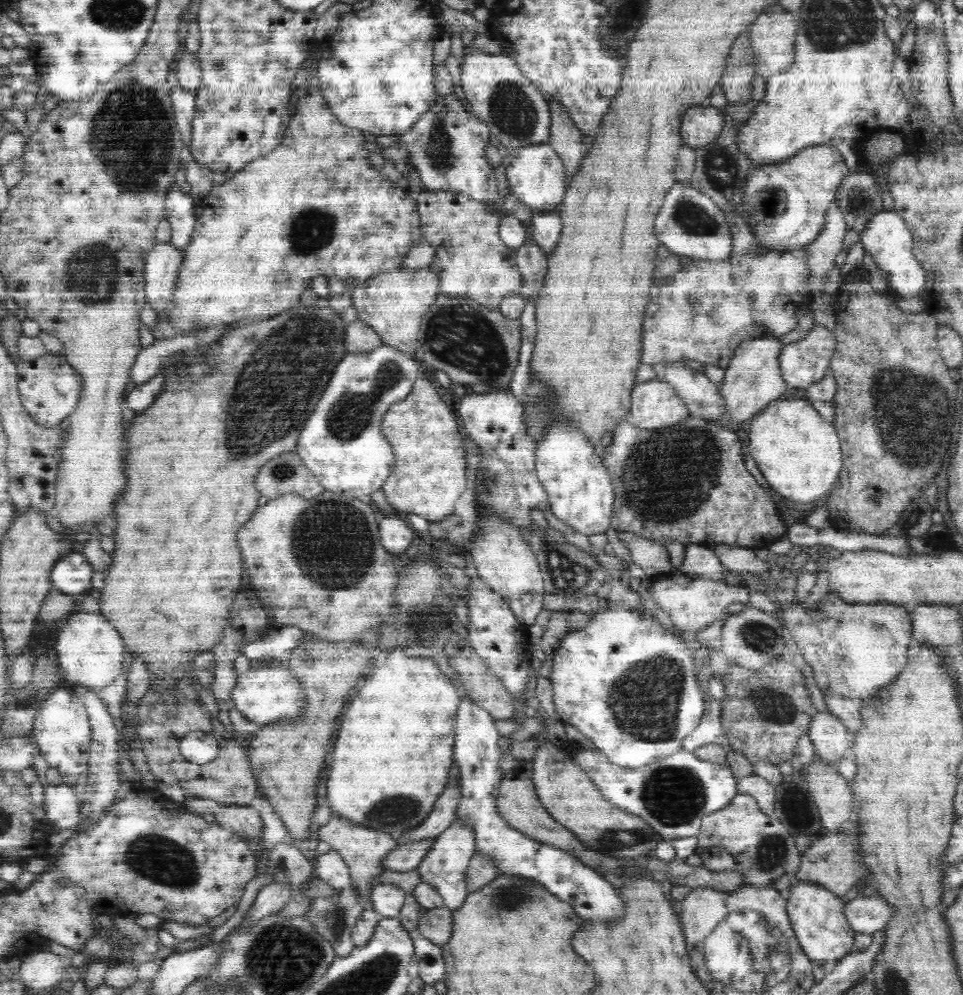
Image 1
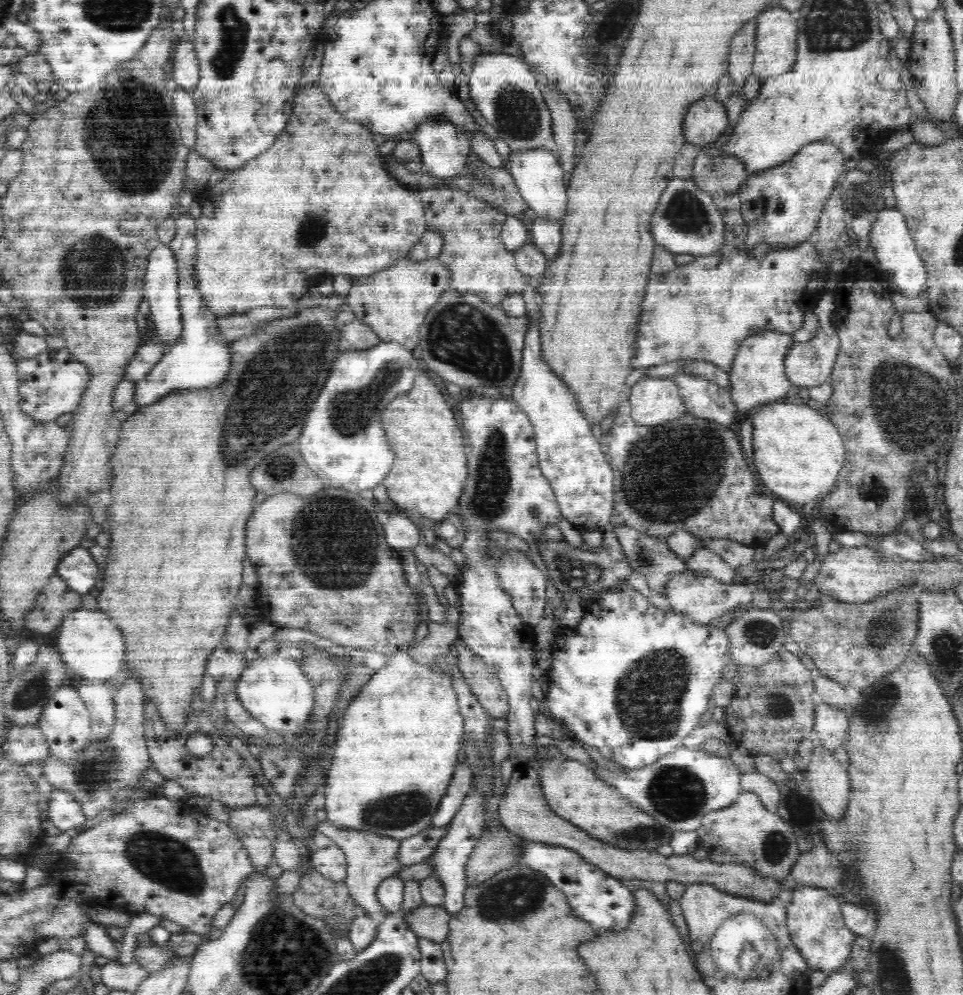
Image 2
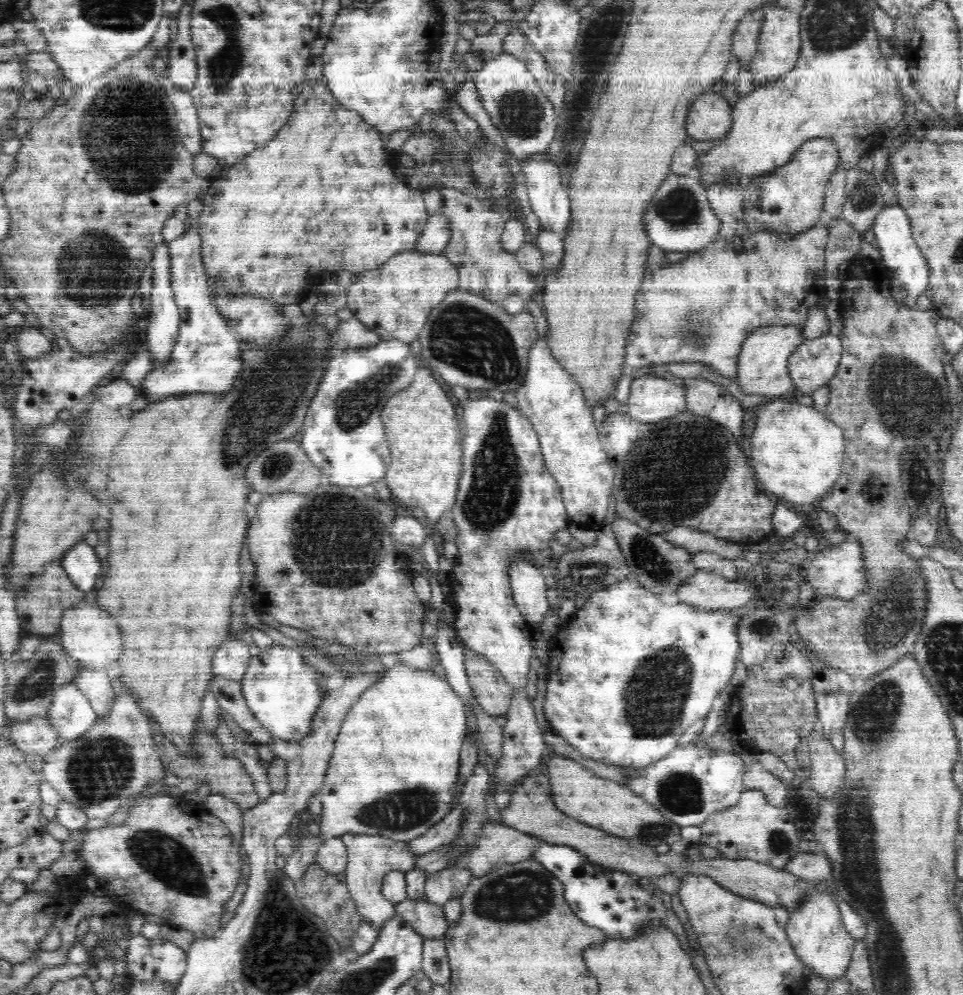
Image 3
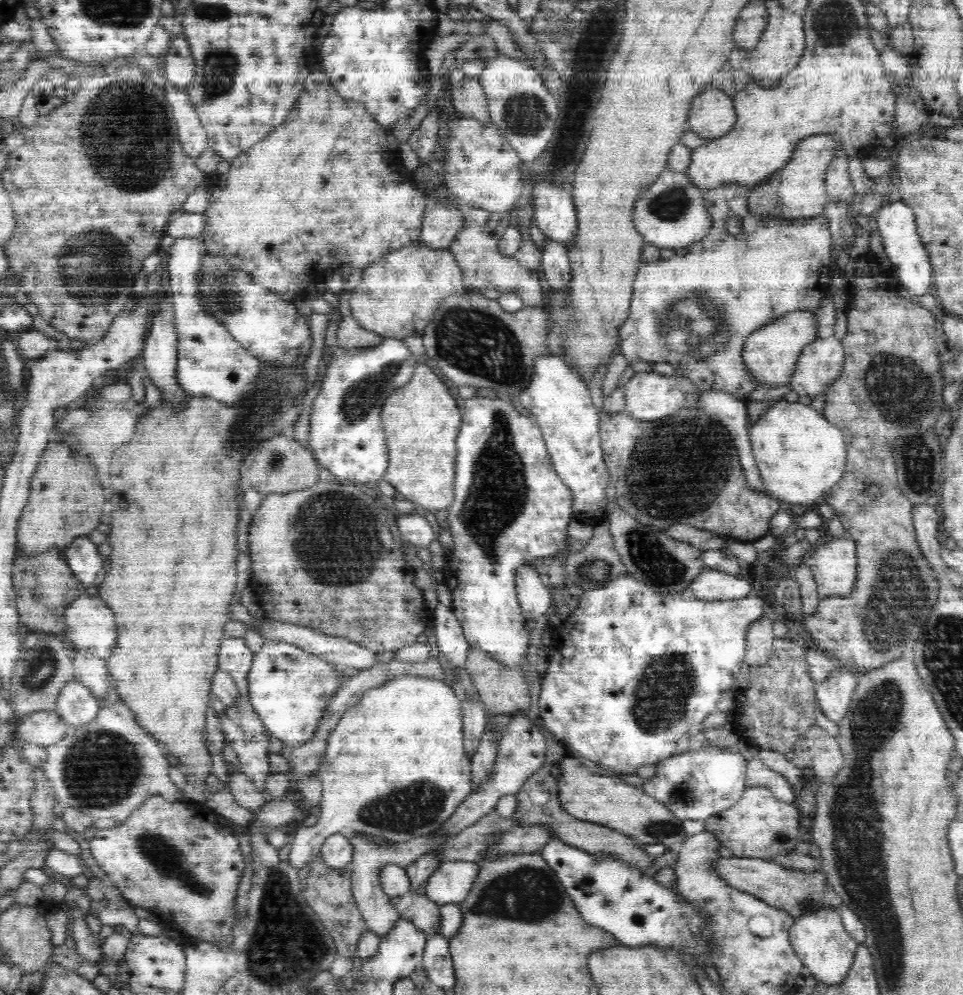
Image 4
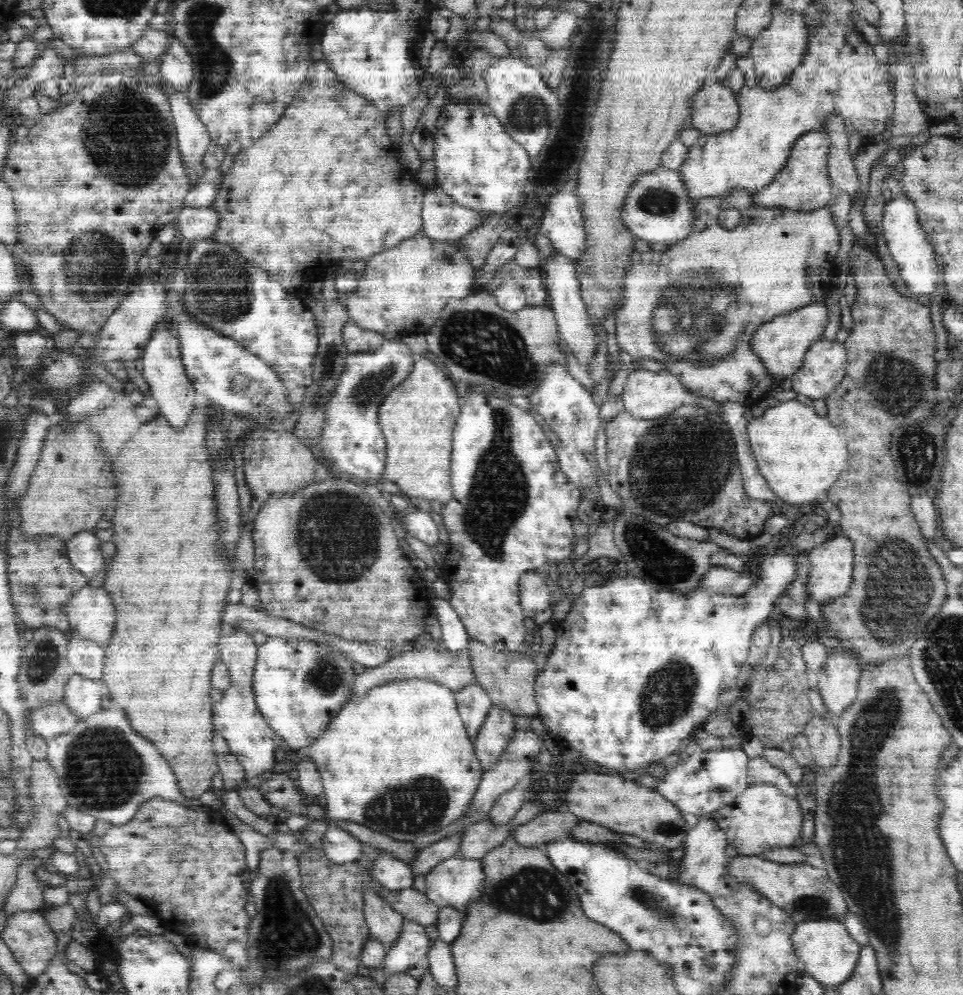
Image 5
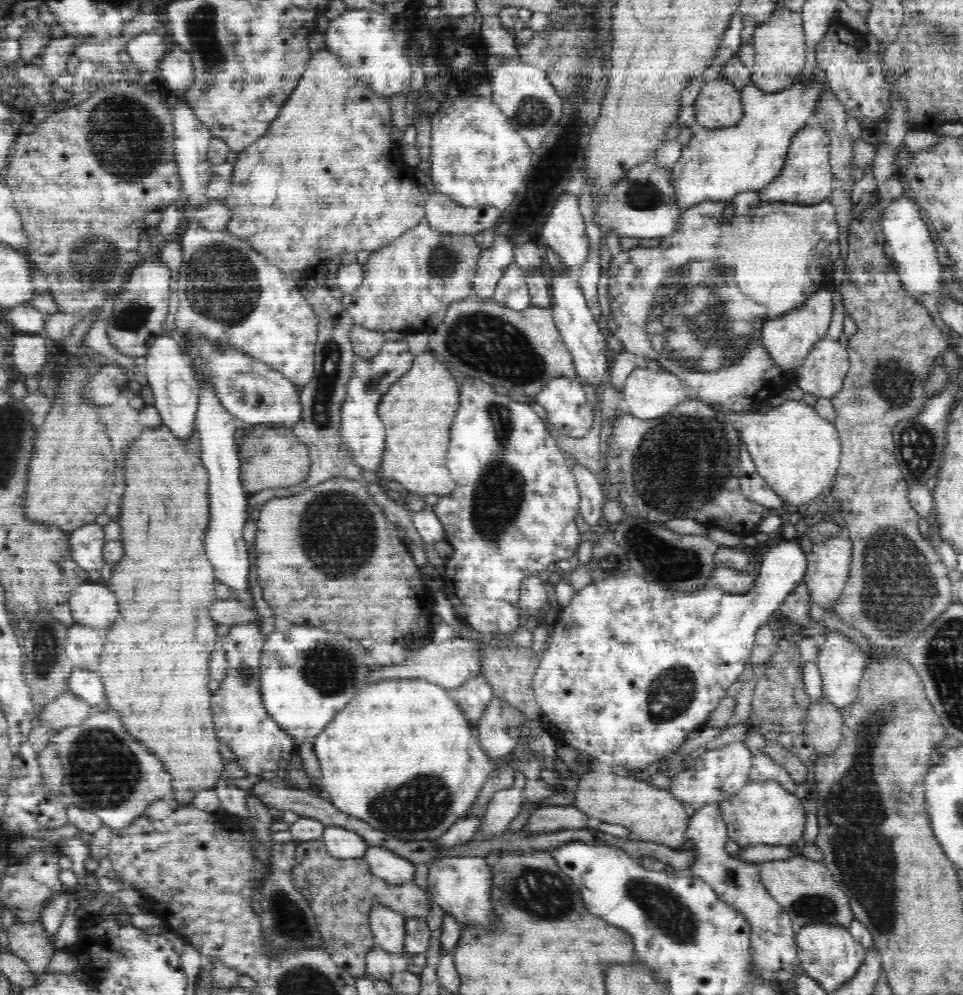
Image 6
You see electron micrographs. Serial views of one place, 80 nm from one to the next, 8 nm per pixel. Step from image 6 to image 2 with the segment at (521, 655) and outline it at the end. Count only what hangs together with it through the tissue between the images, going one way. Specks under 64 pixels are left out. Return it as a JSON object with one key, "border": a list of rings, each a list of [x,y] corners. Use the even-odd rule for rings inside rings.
{"border":[[[455,639],[453,645],[457,650],[458,670],[468,682],[471,693],[492,719],[505,718],[509,710],[509,700],[499,678],[487,668],[483,658],[472,652],[462,639]]]}

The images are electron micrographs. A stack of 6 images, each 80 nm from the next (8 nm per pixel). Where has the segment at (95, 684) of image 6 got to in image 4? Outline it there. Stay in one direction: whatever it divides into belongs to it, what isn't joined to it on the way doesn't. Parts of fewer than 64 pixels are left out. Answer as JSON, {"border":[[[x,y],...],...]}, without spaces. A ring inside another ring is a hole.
{"border":[[[76,678],[62,687],[56,699],[55,711],[68,725],[70,732],[94,720],[100,709],[96,694]]]}

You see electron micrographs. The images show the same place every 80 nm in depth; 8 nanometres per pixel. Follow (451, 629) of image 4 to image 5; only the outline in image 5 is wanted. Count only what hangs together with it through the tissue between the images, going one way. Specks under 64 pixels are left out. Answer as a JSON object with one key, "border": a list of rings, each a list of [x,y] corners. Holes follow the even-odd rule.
{"border":[[[436,597],[432,611],[438,618],[442,632],[440,648],[453,650],[454,654],[460,654],[462,650],[469,650],[468,633],[450,602]]]}

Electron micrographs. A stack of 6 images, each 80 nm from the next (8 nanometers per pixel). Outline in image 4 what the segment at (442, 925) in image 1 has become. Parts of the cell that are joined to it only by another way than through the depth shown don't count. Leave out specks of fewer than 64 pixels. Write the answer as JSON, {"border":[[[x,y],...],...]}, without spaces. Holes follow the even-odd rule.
{"border":[[[416,891],[390,898],[391,905],[401,914],[401,919],[409,919],[414,926],[420,927],[428,935],[440,933],[440,908],[426,895],[419,895]]]}

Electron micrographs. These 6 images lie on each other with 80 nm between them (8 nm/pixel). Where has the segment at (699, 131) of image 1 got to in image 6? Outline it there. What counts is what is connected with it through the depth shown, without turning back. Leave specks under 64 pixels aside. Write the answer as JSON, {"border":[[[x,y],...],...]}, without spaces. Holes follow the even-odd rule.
{"border":[[[719,76],[714,82],[702,84],[695,100],[695,122],[711,129],[732,127],[742,118],[741,93],[737,87]]]}

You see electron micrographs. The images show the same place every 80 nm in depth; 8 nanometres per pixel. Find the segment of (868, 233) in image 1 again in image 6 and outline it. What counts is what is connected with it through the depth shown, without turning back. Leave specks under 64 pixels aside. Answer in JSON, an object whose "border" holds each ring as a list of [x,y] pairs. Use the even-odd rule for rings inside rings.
{"border":[[[900,197],[894,199],[882,214],[882,230],[887,246],[893,253],[899,280],[902,281],[903,287],[906,286],[906,290],[910,290],[910,294],[936,292],[944,283],[942,278],[945,276],[938,261],[936,246],[920,212],[919,206],[913,199]]]}

